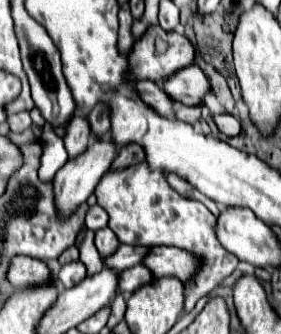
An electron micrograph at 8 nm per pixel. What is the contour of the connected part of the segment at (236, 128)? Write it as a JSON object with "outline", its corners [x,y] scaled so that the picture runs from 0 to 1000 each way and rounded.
{"outline":[[[762,344],[762,362],[776,374],[776,386],[811,404],[811,410],[840,410],[840,404],[861,404],[861,374],[840,350],[826,344]]]}

